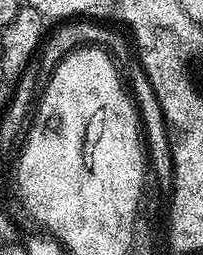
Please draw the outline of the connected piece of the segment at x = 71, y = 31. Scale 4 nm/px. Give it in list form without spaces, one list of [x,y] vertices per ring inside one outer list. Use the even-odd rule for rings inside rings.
[[[77,18],[72,22],[61,22],[54,28],[57,29],[55,29],[53,33],[50,31],[48,35],[44,37],[43,43],[39,48],[41,68],[45,71],[45,74],[53,73],[55,66],[59,66],[61,59],[63,59],[68,52],[73,52],[76,48],[82,46],[96,46],[105,49],[119,65],[120,71],[127,77],[132,91],[136,93],[139,100],[139,95],[141,95],[142,101],[140,100],[139,104],[139,119],[143,125],[143,140],[147,145],[147,156],[151,161],[152,175],[154,172],[154,174],[157,175],[158,182],[165,184],[165,186],[172,185],[173,159],[171,158],[171,150],[169,149],[169,132],[165,128],[163,110],[159,106],[159,102],[153,99],[153,87],[149,85],[149,80],[145,76],[145,71],[141,68],[141,61],[137,59],[130,41],[126,39],[126,37],[125,41],[119,33],[112,32],[111,29],[104,28],[101,24],[92,24],[92,22],[89,21],[89,18]]]

